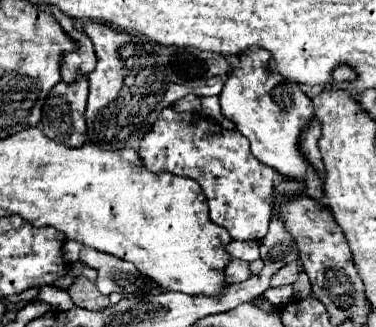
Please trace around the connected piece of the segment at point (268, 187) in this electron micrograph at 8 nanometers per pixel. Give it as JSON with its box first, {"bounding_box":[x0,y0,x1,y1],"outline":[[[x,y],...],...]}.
{"bounding_box":[137,106,277,240],"outline":[[[169,106],[159,114],[153,130],[141,140],[137,154],[149,172],[171,172],[197,180],[211,204],[213,222],[223,226],[231,234],[231,240],[261,240],[271,220],[277,172],[251,154],[249,140],[237,130],[219,126],[215,134],[213,128],[215,124],[201,120],[197,114],[179,114]]]}

